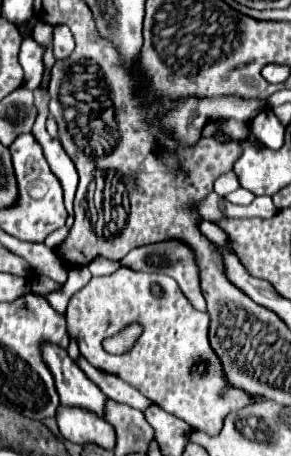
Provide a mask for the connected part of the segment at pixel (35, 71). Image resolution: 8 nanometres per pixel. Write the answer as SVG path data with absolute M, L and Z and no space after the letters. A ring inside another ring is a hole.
M26 38L22 42L22 48L20 48L20 64L24 68L22 86L28 90L36 90L40 86L42 72L44 72L42 56L44 56L44 46L38 44L34 38Z

